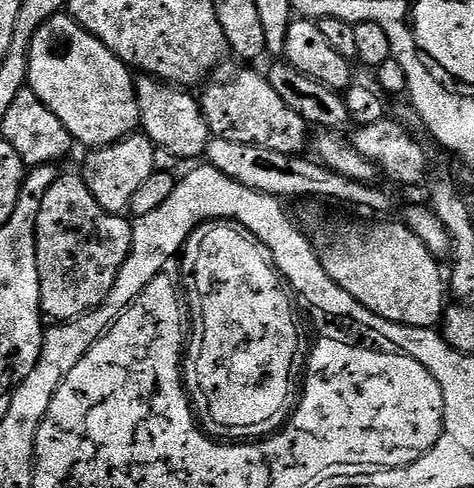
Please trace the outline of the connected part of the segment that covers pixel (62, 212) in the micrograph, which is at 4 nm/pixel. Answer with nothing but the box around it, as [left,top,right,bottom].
[36,173,133,323]

